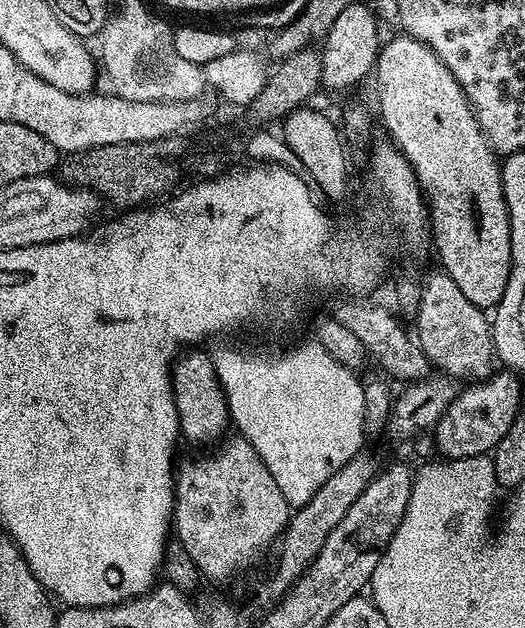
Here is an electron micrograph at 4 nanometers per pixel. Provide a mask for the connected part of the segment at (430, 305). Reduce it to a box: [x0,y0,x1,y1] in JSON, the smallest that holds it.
[416,273,496,381]

